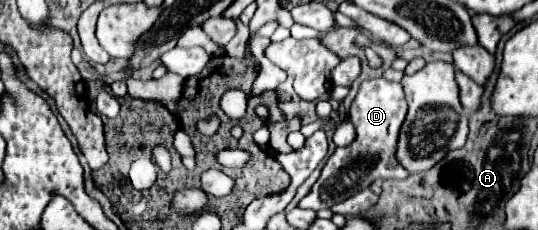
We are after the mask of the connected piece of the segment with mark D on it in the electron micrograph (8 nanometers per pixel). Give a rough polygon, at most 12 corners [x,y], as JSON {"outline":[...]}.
{"outline":[[363,81],[349,109],[357,139],[335,149],[297,207],[329,209],[393,159],[407,101],[401,83]]}

